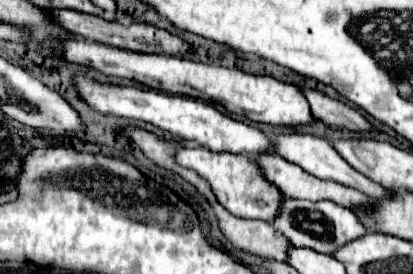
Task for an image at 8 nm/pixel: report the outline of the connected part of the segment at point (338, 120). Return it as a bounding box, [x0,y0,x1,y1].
[299,87,371,131]

